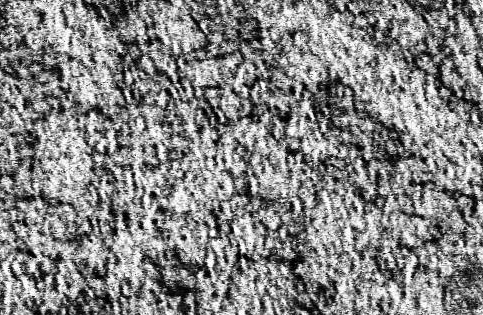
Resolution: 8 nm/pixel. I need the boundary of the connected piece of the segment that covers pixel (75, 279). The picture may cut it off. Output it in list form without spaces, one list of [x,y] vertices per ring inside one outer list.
[[[72,259],[58,261],[56,267],[58,267],[58,273],[56,273],[54,281],[56,281],[56,287],[58,287],[66,297],[74,299],[74,297],[82,295],[82,293],[88,289],[88,285],[86,285],[80,269],[76,267],[76,263],[74,263]]]

